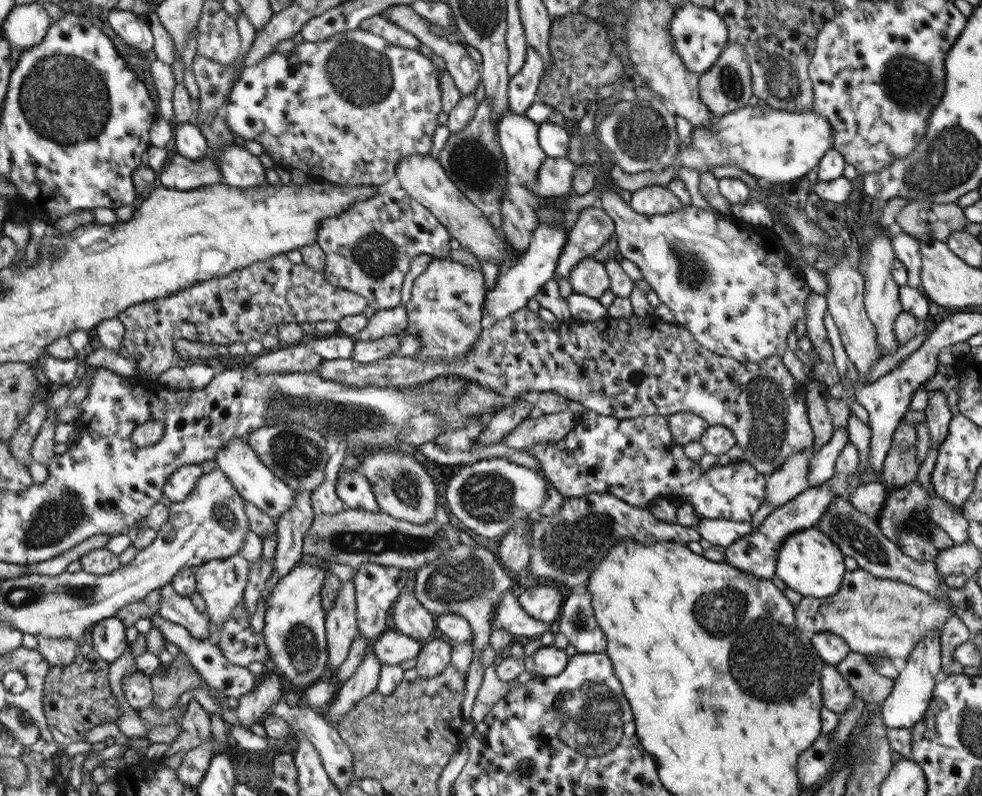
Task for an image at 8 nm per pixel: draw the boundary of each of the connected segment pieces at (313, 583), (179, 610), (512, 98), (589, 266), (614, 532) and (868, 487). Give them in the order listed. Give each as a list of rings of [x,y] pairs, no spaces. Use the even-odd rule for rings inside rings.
[[[303,563],[298,564],[294,567],[286,576],[283,576],[279,581],[278,584],[273,586],[271,590],[271,595],[268,597],[266,601],[267,611],[265,612],[265,627],[263,628],[263,639],[265,642],[265,646],[267,648],[268,654],[268,661],[272,667],[275,668],[277,673],[280,673],[282,676],[282,680],[288,680],[292,686],[297,687],[300,690],[305,691],[308,686],[312,686],[314,682],[322,681],[328,678],[329,673],[331,672],[331,658],[330,658],[330,650],[329,650],[329,642],[327,639],[327,632],[326,632],[326,614],[325,610],[323,609],[323,584],[324,581],[327,580],[327,576],[331,574],[331,570],[328,567],[323,565],[313,565],[312,563]]]
[[[171,584],[159,589],[161,603],[158,614],[167,621],[188,629],[194,639],[206,641],[211,632],[211,622],[205,613],[198,611],[191,597],[180,597]]]
[[[527,44],[526,52],[522,68],[513,77],[509,77],[507,92],[509,107],[521,115],[538,99],[539,82],[546,71],[544,61],[535,48]]]
[[[593,257],[582,259],[572,270],[568,280],[574,293],[596,299],[608,291],[610,286],[605,263]]]
[[[588,493],[583,497],[567,497],[562,503],[559,513],[554,513],[549,517],[536,515],[530,522],[529,530],[529,563],[526,573],[531,573],[536,578],[550,578],[558,585],[564,584],[571,592],[586,587],[591,574],[595,568],[603,562],[610,553],[611,548],[617,541],[633,540],[640,544],[654,544],[655,542],[678,542],[688,544],[698,542],[701,539],[700,533],[695,527],[682,526],[678,522],[667,523],[658,521],[652,515],[649,508],[632,506],[623,499],[612,494]]]
[[[881,483],[861,484],[854,488],[849,495],[849,501],[856,510],[867,514],[873,521],[878,522],[888,494],[888,487]]]

